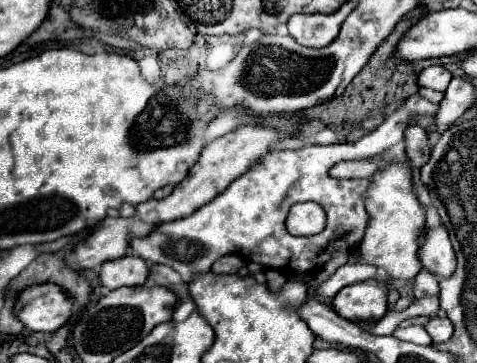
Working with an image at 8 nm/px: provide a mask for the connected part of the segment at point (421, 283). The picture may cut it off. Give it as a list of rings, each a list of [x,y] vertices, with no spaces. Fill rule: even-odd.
[[[423,269],[423,271],[415,277],[413,293],[415,293],[417,299],[427,297],[427,295],[439,295],[439,279]]]

